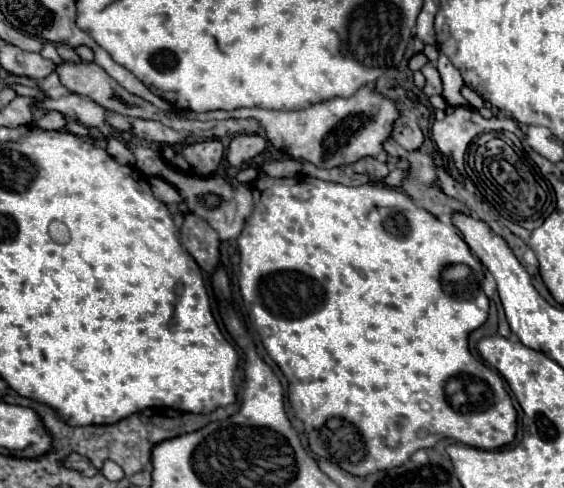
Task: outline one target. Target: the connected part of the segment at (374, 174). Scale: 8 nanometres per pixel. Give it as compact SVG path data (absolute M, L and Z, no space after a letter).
M360 159L352 167L354 167L356 173L368 173L376 181L380 181L380 179L384 179L388 175L388 167L384 163L374 161L374 159Z

